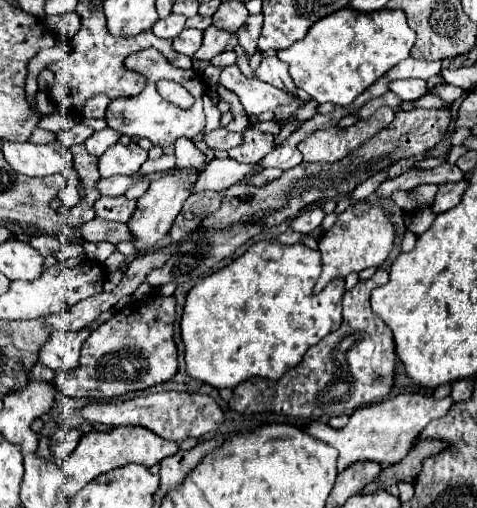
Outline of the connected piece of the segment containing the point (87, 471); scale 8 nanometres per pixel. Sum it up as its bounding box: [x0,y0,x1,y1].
[65,426,179,492]

